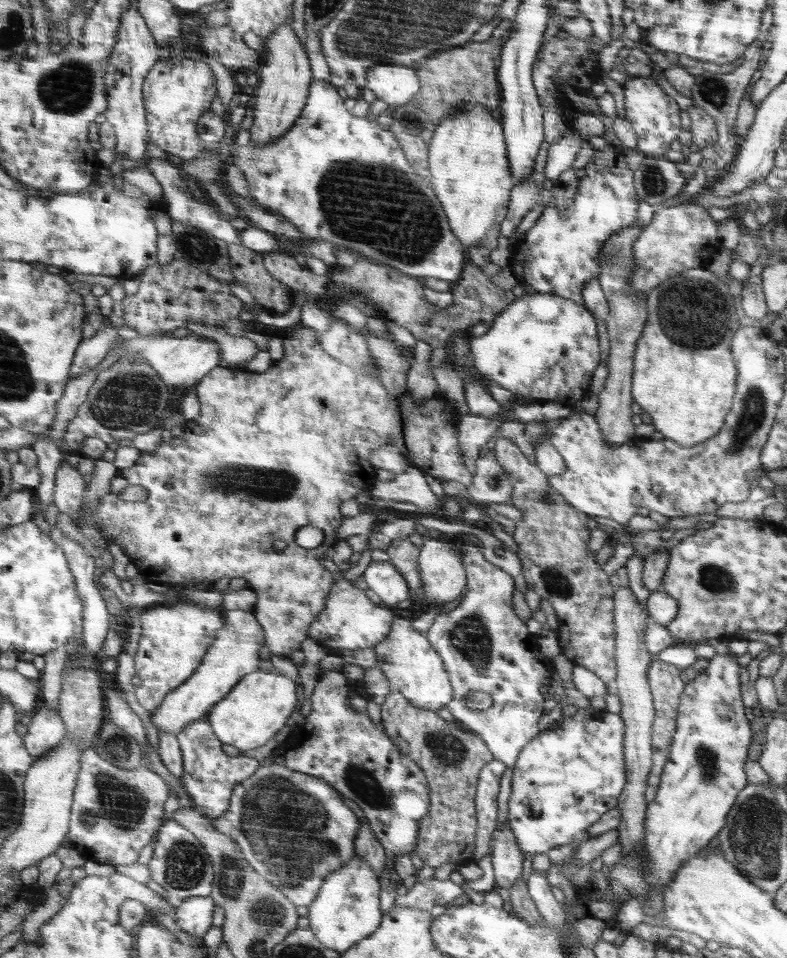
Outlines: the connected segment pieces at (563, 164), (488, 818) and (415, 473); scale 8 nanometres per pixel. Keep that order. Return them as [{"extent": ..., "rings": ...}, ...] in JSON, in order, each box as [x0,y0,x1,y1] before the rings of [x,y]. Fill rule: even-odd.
[{"extent":[545,122,585,182],"rings":[[[570,122],[564,135],[548,149],[545,178],[553,182],[562,172],[572,168],[571,164],[585,142],[580,136],[580,132],[577,132]]]},{"extent":[473,759,506,860],"rings":[[[493,759],[479,772],[478,794],[475,796],[479,826],[473,852],[474,860],[482,858],[492,850],[492,840],[497,828],[497,796],[500,779],[506,769],[501,761]]]},{"extent":[370,466,442,516],"rings":[[[410,466],[402,474],[397,474],[392,482],[374,482],[370,493],[381,506],[390,507],[391,502],[410,502],[421,512],[440,516],[442,503],[434,495],[424,475],[416,467]]]}]

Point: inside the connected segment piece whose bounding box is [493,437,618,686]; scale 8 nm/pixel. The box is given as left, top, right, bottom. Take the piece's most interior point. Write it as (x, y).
(551, 539)

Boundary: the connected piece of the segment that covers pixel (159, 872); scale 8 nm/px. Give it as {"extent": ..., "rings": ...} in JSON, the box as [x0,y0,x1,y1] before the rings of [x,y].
{"extent":[147,818,212,900],"rings":[[[169,818],[159,828],[153,847],[154,854],[147,866],[151,880],[160,884],[166,890],[167,896],[177,900],[194,896],[211,896],[212,861],[195,833],[184,828],[179,821]]]}

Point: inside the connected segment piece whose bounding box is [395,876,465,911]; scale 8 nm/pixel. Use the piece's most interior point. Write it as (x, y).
(426, 894)

